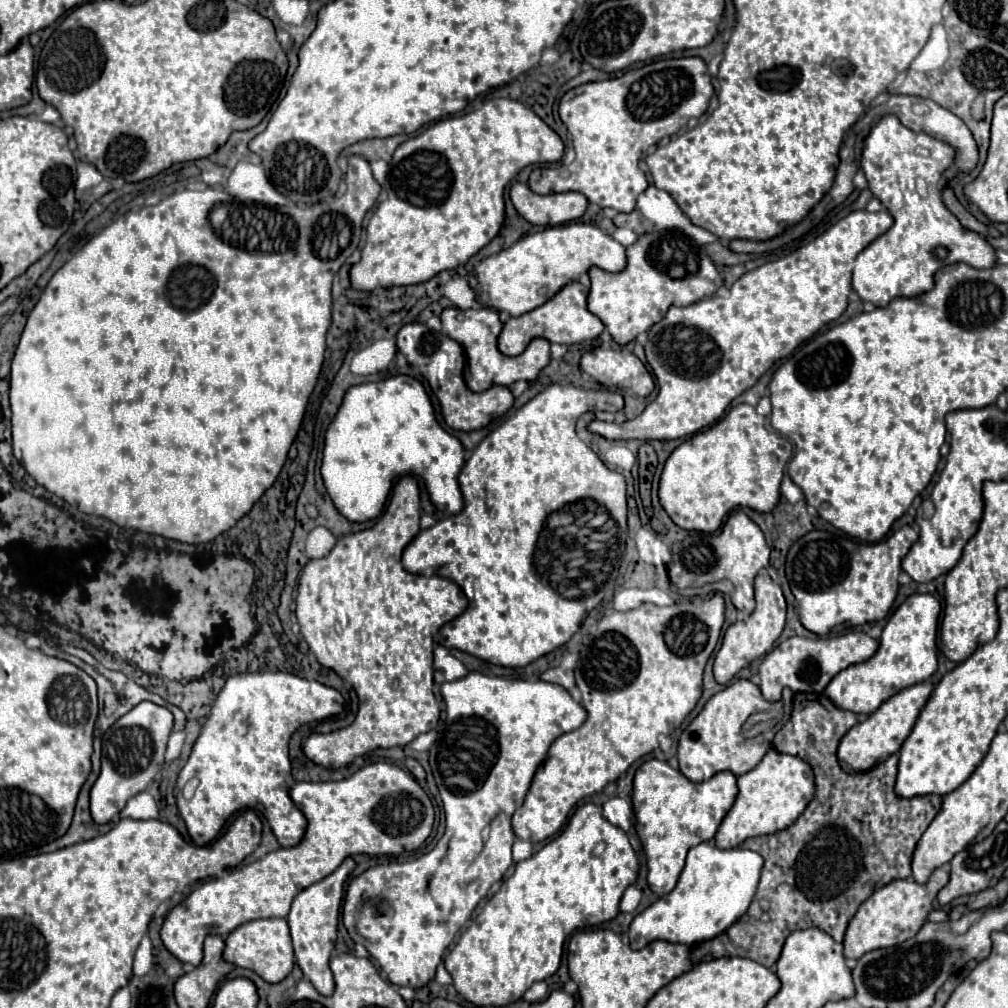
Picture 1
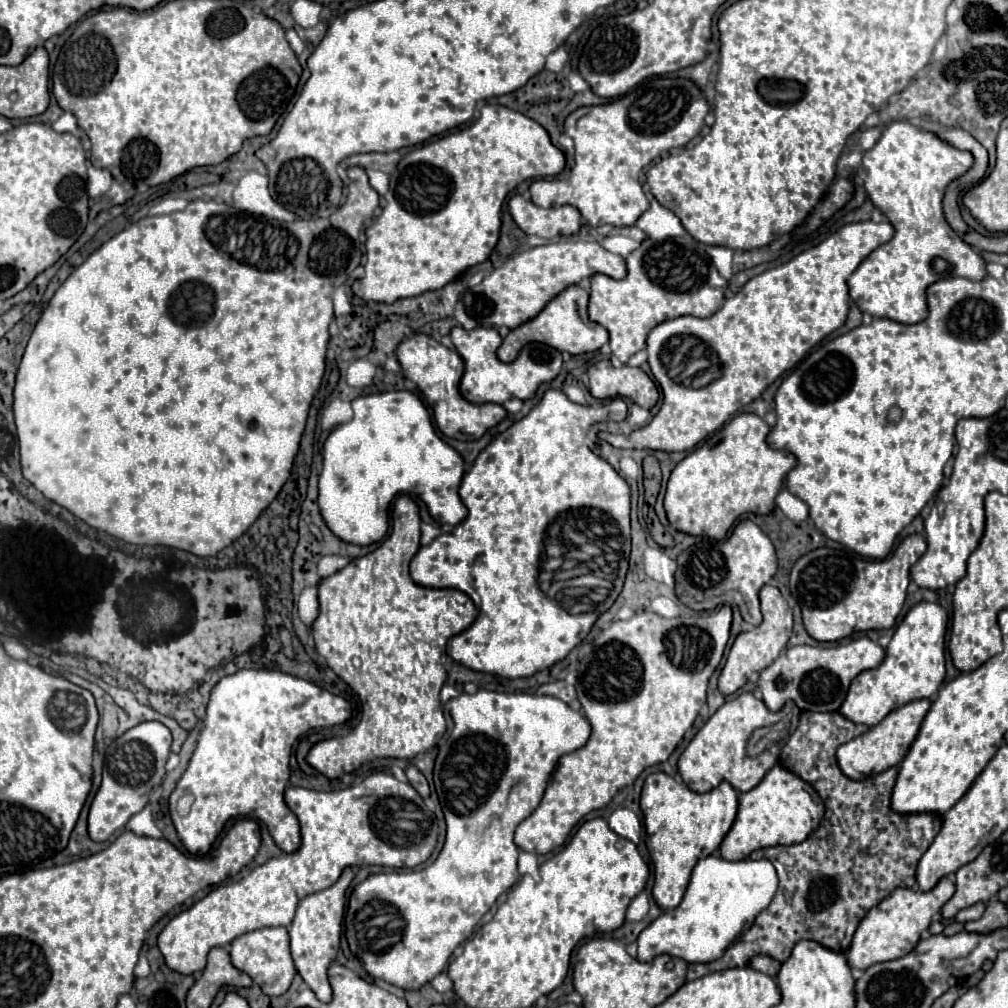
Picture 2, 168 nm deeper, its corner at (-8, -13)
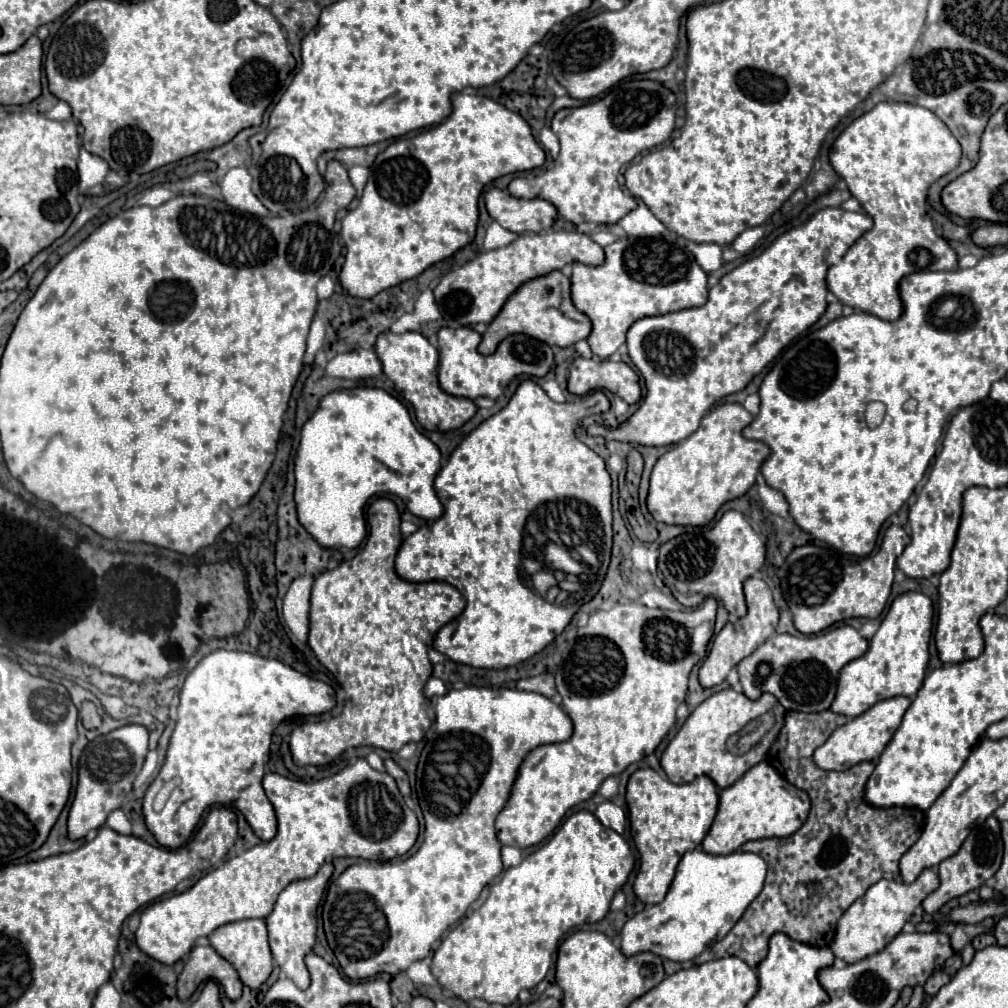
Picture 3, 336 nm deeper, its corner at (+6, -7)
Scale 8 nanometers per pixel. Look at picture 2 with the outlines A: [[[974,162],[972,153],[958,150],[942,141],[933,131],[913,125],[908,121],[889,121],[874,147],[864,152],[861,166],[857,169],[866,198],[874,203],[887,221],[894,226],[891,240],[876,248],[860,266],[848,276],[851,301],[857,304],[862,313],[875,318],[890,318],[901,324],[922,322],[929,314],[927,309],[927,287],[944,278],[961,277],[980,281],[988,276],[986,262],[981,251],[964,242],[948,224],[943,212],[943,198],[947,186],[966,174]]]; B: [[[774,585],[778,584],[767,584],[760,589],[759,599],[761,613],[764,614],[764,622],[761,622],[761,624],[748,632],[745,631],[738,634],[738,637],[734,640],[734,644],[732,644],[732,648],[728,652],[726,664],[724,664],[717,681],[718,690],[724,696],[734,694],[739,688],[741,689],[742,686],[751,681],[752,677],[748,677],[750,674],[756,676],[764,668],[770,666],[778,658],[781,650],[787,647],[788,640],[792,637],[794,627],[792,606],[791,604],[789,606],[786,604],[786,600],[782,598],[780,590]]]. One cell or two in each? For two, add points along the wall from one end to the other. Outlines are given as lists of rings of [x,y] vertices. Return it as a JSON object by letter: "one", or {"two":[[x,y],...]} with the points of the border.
{"A":"one","B":"one"}

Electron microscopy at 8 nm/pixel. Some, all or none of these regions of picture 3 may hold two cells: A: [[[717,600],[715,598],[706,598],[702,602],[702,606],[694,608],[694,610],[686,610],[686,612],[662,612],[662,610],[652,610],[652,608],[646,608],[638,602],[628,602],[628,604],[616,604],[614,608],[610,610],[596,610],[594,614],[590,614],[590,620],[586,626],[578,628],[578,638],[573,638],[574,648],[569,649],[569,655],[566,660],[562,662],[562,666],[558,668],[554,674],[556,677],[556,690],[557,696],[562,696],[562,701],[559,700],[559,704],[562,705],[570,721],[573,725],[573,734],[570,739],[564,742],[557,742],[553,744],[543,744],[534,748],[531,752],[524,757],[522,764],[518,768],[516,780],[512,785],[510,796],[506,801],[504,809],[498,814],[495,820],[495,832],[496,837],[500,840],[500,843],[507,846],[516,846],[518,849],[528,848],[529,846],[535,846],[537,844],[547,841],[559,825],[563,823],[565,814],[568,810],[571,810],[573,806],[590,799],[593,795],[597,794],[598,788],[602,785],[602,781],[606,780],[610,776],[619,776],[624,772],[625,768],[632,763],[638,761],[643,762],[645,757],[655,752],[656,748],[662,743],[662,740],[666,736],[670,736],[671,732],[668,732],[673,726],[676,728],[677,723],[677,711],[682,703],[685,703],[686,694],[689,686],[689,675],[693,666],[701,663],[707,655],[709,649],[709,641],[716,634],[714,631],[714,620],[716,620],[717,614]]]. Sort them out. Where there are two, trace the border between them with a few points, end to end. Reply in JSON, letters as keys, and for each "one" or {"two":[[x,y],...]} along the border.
{"A":"one"}

